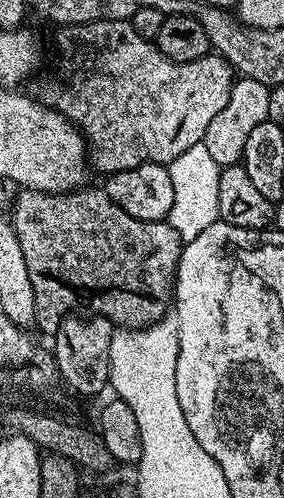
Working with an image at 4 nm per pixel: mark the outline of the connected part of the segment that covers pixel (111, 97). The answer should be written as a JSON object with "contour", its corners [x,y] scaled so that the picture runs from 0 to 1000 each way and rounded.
{"contour":[[[335,42],[299,50],[215,50],[194,60],[197,66],[197,108],[183,114],[183,147],[155,155],[155,165],[141,171],[137,201],[173,219],[197,221],[201,227],[239,237],[257,251],[278,255],[303,277],[303,299],[317,309],[317,331],[327,341],[338,339],[363,351],[391,351],[415,343],[444,343],[458,335],[486,335],[500,327],[556,327],[588,331],[595,323],[627,319],[641,303],[669,295],[708,289],[725,271],[725,255],[739,255],[739,239],[796,215],[796,199],[810,199],[810,183],[824,161],[824,141],[785,114],[771,110],[736,110],[711,118],[683,118],[669,127],[623,127],[585,118],[570,102],[539,84],[500,78],[486,62],[447,42]]]}

